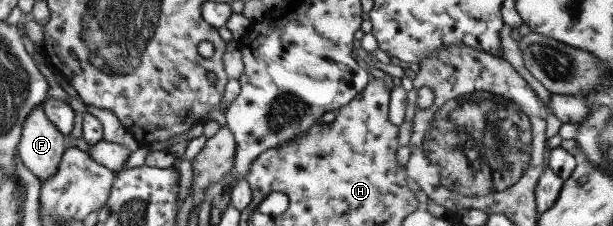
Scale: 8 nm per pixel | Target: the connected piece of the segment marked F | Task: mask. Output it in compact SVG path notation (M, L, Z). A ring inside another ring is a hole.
M36 104L23 121L21 138L17 144L18 156L24 167L30 173L33 173L41 183L56 172L60 157L66 147L66 137L62 136L62 133L59 133L58 129L46 118L46 115L42 112L42 106Z

